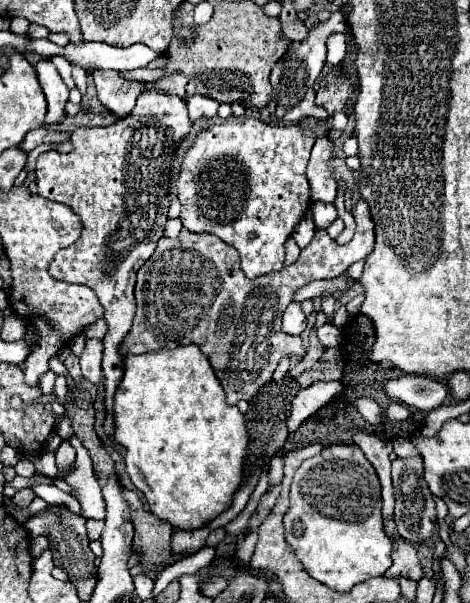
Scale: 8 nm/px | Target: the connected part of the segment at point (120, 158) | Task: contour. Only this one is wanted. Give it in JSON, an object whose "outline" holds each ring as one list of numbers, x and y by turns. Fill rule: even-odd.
{"outline":[[143,92,137,98,135,108,127,118,117,120,111,126,95,126,95,128,85,128,77,126,73,130,73,150,67,154,61,154,57,150,47,150,37,159,37,186,38,194,51,198,55,202,69,204,83,220,83,234,81,238,61,250,53,264,51,264,51,274,59,280,67,282,83,282,89,288,93,288,99,296,99,302,105,310,103,318,107,320,107,334,103,338,103,376,105,376,105,406,107,406,107,420,105,420,105,432,111,436,113,434,113,414,111,414,111,404,113,404,113,394,121,382,121,362,123,356,119,354,119,344,125,338,125,334,131,328,133,316,135,316,135,274,137,270,151,258,151,254,157,248,159,238,163,236,165,224,169,220,169,180,171,180,171,160,177,152,177,146,181,140,185,140,191,132,193,124,187,114,187,102,181,100,179,96,169,96,163,92]]}

